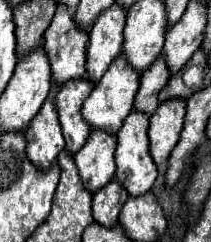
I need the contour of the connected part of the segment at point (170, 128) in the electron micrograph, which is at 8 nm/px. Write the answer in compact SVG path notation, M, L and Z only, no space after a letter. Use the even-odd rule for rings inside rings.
M169 100L159 104L157 112L149 120L151 122L149 124L149 152L157 166L169 158L171 150L179 142L183 118L185 118L185 102Z

